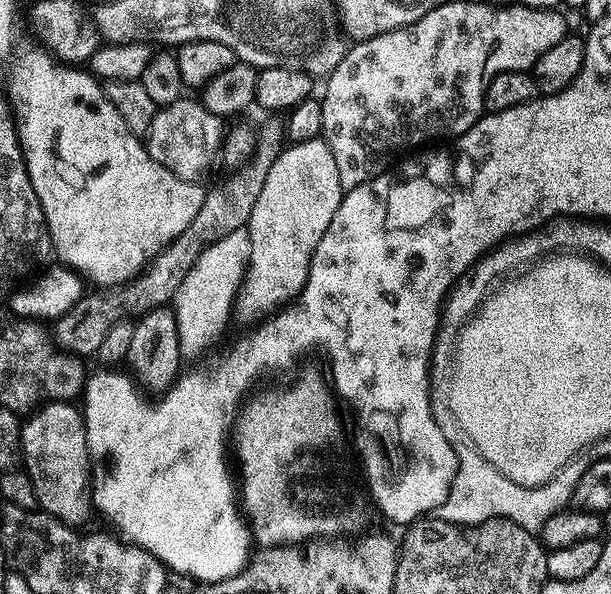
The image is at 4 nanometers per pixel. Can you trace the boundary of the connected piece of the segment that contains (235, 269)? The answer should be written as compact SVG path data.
M243 228L226 235L226 239L218 239L218 243L206 247L198 263L194 263L190 275L182 279L182 287L178 287L174 298L181 358L199 358L205 352L203 349L227 327L232 313L234 317L234 306L240 286L248 276L249 263L250 235L247 228Z

